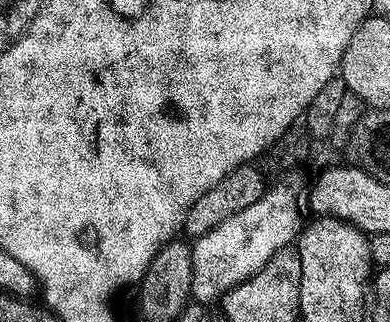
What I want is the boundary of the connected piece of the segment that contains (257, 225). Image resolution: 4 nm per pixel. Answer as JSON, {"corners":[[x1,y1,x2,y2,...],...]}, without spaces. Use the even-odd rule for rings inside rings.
{"corners":[[279,180,275,187,264,189,257,204,249,204,245,212,229,216,217,228,194,239,193,284,191,292,196,303,222,299,227,291,256,274,279,250,286,250,296,241,301,230,299,198,287,180]]}

